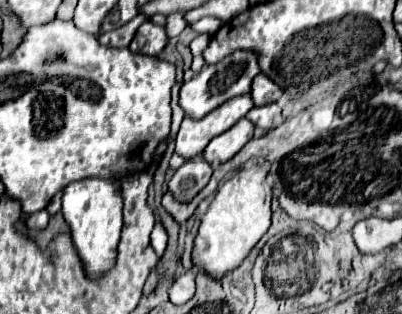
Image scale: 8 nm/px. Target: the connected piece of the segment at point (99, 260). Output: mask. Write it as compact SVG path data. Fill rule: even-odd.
M85 178L71 182L63 190L63 216L71 228L73 244L85 264L85 270L91 278L99 278L105 274L117 256L117 244L119 244L119 234L123 228L123 198L119 192L117 182L109 182L105 178Z

